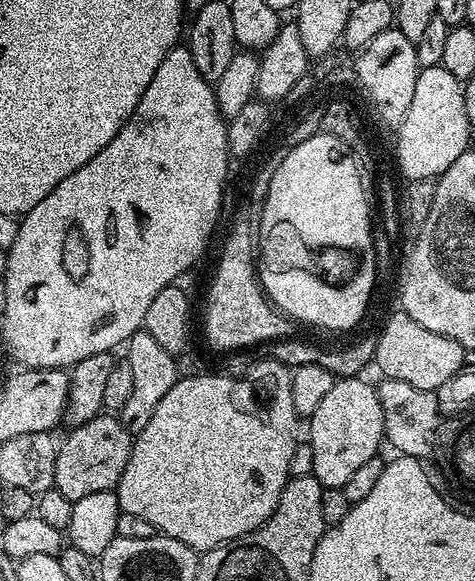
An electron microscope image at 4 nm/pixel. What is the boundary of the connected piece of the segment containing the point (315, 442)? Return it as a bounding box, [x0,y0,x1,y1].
[307,377,385,487]

